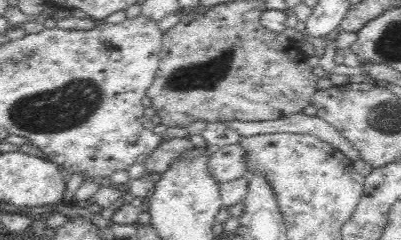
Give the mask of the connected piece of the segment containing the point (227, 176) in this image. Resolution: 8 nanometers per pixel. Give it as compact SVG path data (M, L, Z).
M239 144L220 147L207 162L209 175L218 185L243 177L245 173L244 152Z

